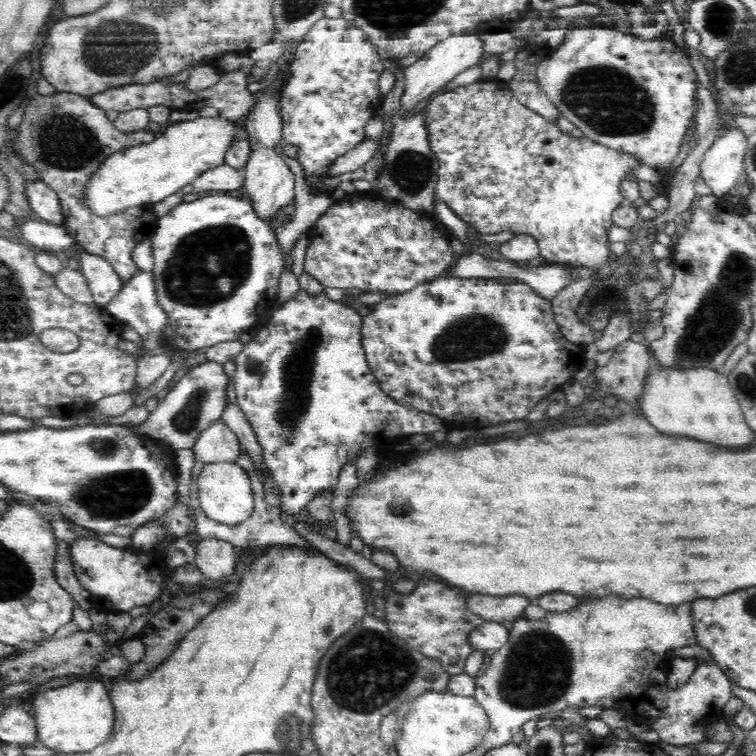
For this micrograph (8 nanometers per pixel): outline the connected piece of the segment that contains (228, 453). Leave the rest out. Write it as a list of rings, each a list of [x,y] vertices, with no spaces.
[[[217,420],[200,433],[192,449],[198,462],[216,464],[235,462],[241,446],[232,429],[224,421]]]

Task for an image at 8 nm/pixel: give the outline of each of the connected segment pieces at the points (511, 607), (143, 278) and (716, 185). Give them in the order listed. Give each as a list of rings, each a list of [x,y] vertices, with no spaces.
[[[474,594],[467,598],[466,605],[468,611],[482,617],[484,621],[503,623],[506,621],[516,621],[523,616],[524,610],[532,604],[534,600],[524,598],[524,596],[484,596],[484,594]]]
[[[139,270],[134,276],[127,279],[118,294],[104,307],[118,321],[131,326],[140,334],[143,350],[146,352],[162,352],[162,332],[168,326],[168,315],[158,301],[153,272]]]
[[[736,125],[722,132],[704,154],[700,175],[711,188],[712,194],[724,196],[736,186],[742,172],[749,139]]]

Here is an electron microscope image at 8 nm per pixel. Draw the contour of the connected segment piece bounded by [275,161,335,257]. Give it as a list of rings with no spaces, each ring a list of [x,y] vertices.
[[[292,161],[290,167],[295,174],[295,197],[293,200],[295,211],[290,221],[282,228],[279,228],[278,232],[275,232],[282,249],[282,257],[284,253],[290,253],[296,240],[308,228],[316,224],[320,214],[335,204],[334,199],[328,196],[328,193],[312,195],[308,191],[308,185],[306,185],[306,178],[304,178],[300,162]]]

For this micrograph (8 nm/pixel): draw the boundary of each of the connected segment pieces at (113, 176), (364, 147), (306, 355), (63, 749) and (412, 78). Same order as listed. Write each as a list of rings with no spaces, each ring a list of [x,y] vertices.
[[[219,115],[212,118],[198,117],[191,121],[175,122],[167,128],[164,134],[155,137],[152,142],[125,148],[103,160],[83,188],[83,203],[88,207],[89,212],[104,217],[148,202],[152,204],[158,202],[178,192],[184,185],[190,184],[205,170],[224,163],[225,150],[228,150],[234,140],[241,136],[245,137],[240,121],[228,120]]]
[[[386,132],[378,139],[369,140],[365,138],[356,148],[331,162],[327,168],[327,172],[331,176],[338,176],[360,168],[360,166],[366,164],[376,154],[380,144],[382,144],[382,140],[384,140],[384,136],[386,136]]]
[[[298,290],[298,294],[294,298],[290,298],[286,302],[277,305],[274,311],[267,316],[260,325],[260,328],[255,333],[252,333],[246,338],[246,343],[242,352],[235,358],[235,374],[233,376],[234,388],[236,392],[237,405],[242,409],[246,419],[252,425],[256,433],[258,442],[263,450],[263,460],[270,470],[270,474],[275,479],[276,484],[282,491],[281,502],[281,519],[284,524],[290,528],[294,528],[294,518],[301,517],[301,510],[306,507],[310,500],[316,498],[316,494],[324,493],[326,488],[335,488],[339,482],[340,470],[350,461],[356,462],[356,458],[360,450],[374,446],[383,438],[387,440],[388,444],[393,444],[401,439],[407,438],[413,434],[430,434],[436,430],[442,430],[442,420],[434,415],[426,412],[420,412],[408,407],[404,407],[395,399],[389,397],[382,388],[380,388],[378,379],[373,375],[371,368],[368,366],[365,350],[362,346],[362,323],[363,317],[360,316],[357,306],[351,308],[350,306],[342,304],[340,301],[332,301],[326,297],[324,292],[320,294],[308,294],[303,290]]]
[[[79,680],[67,686],[47,689],[39,693],[28,706],[37,726],[37,740],[40,745],[52,748],[56,753],[90,752],[108,740],[114,726],[115,710],[109,692],[102,681]]]
[[[472,29],[466,34],[449,37],[436,44],[434,48],[430,48],[412,66],[402,68],[405,82],[404,94],[400,98],[400,112],[402,116],[405,115],[404,112],[410,111],[424,98],[428,98],[430,94],[434,94],[440,88],[444,88],[450,80],[454,80],[460,73],[481,64],[487,55],[481,36],[476,29]]]

